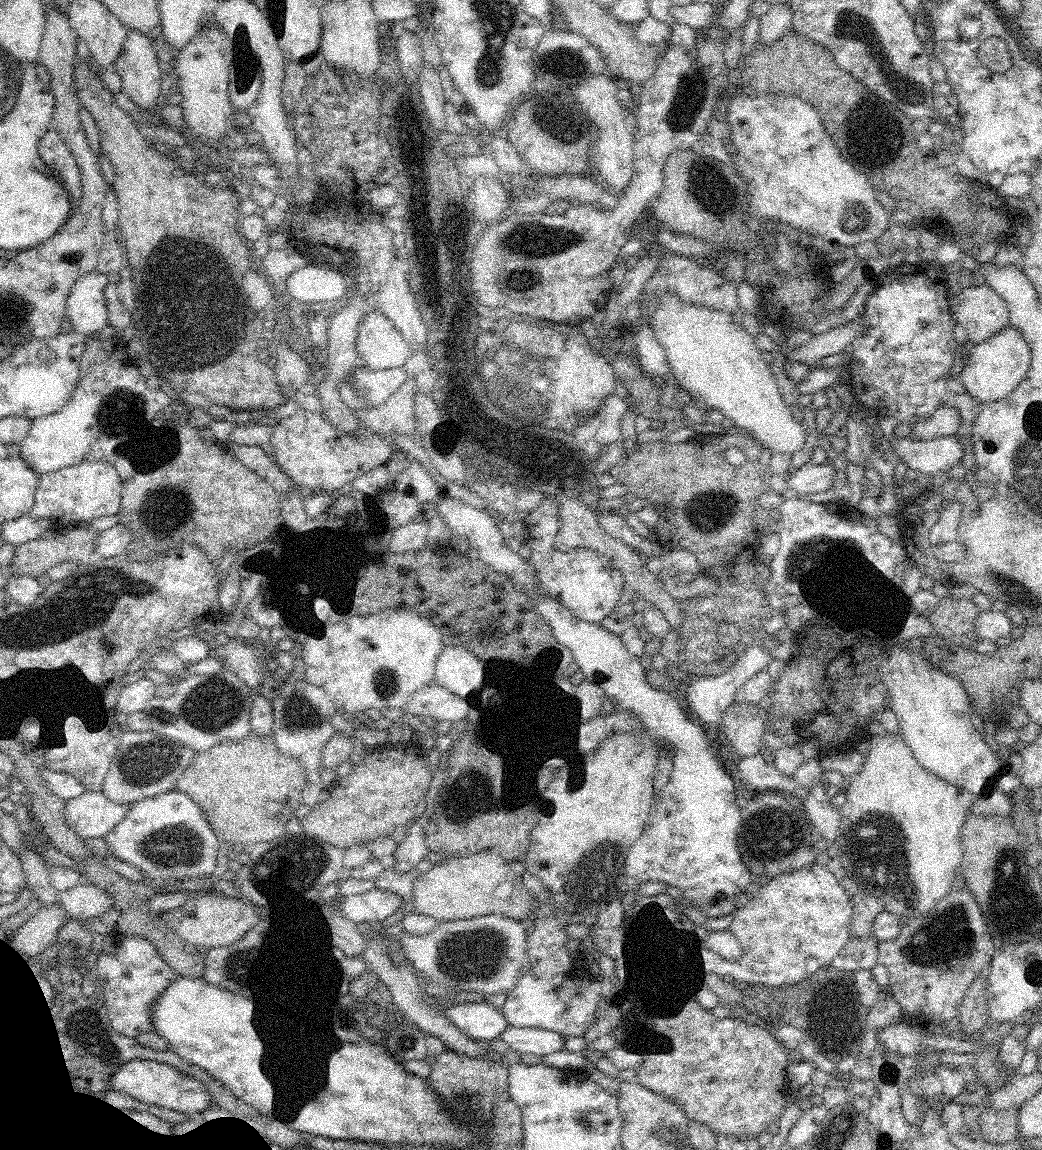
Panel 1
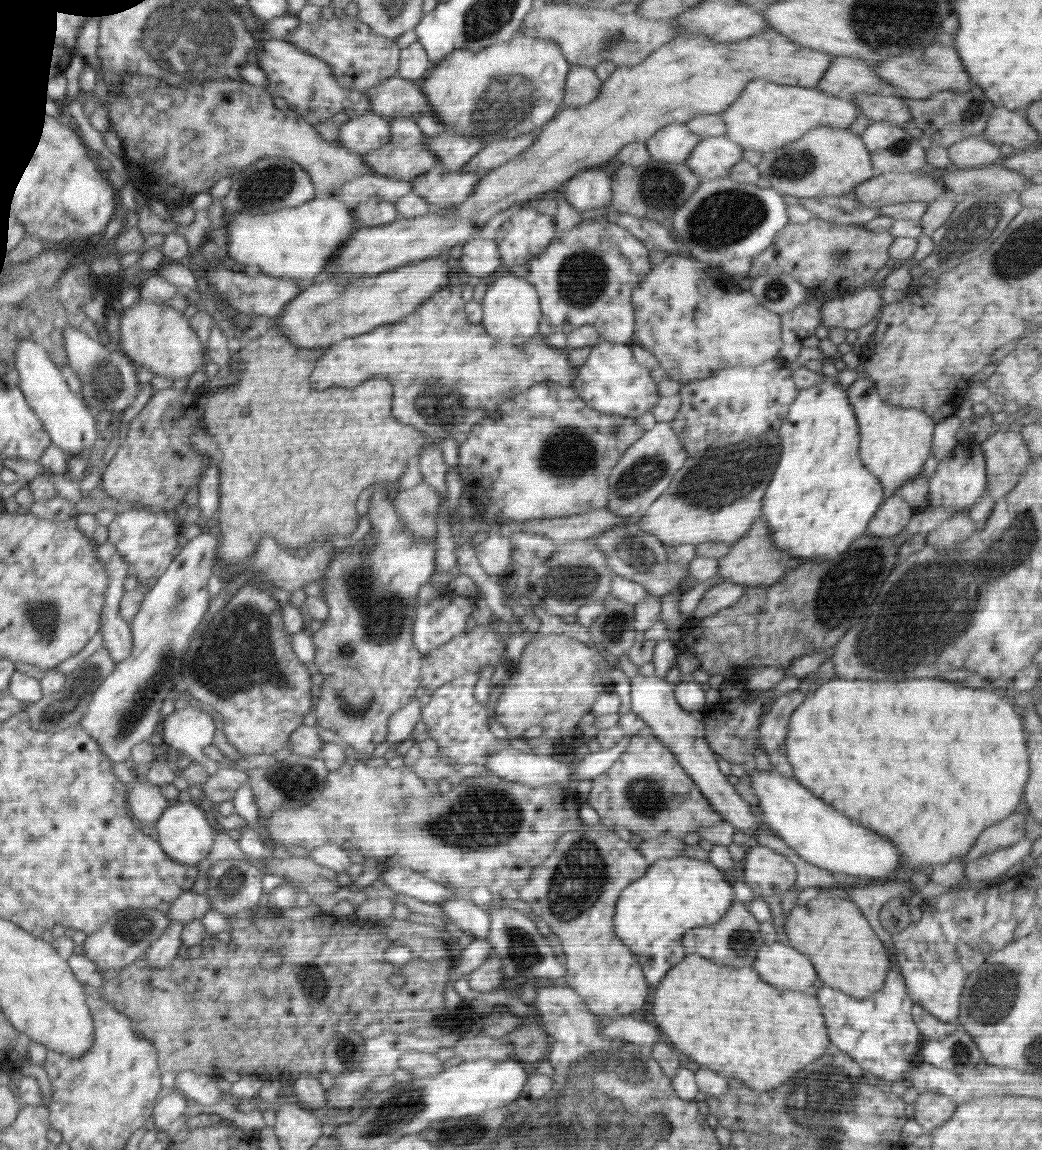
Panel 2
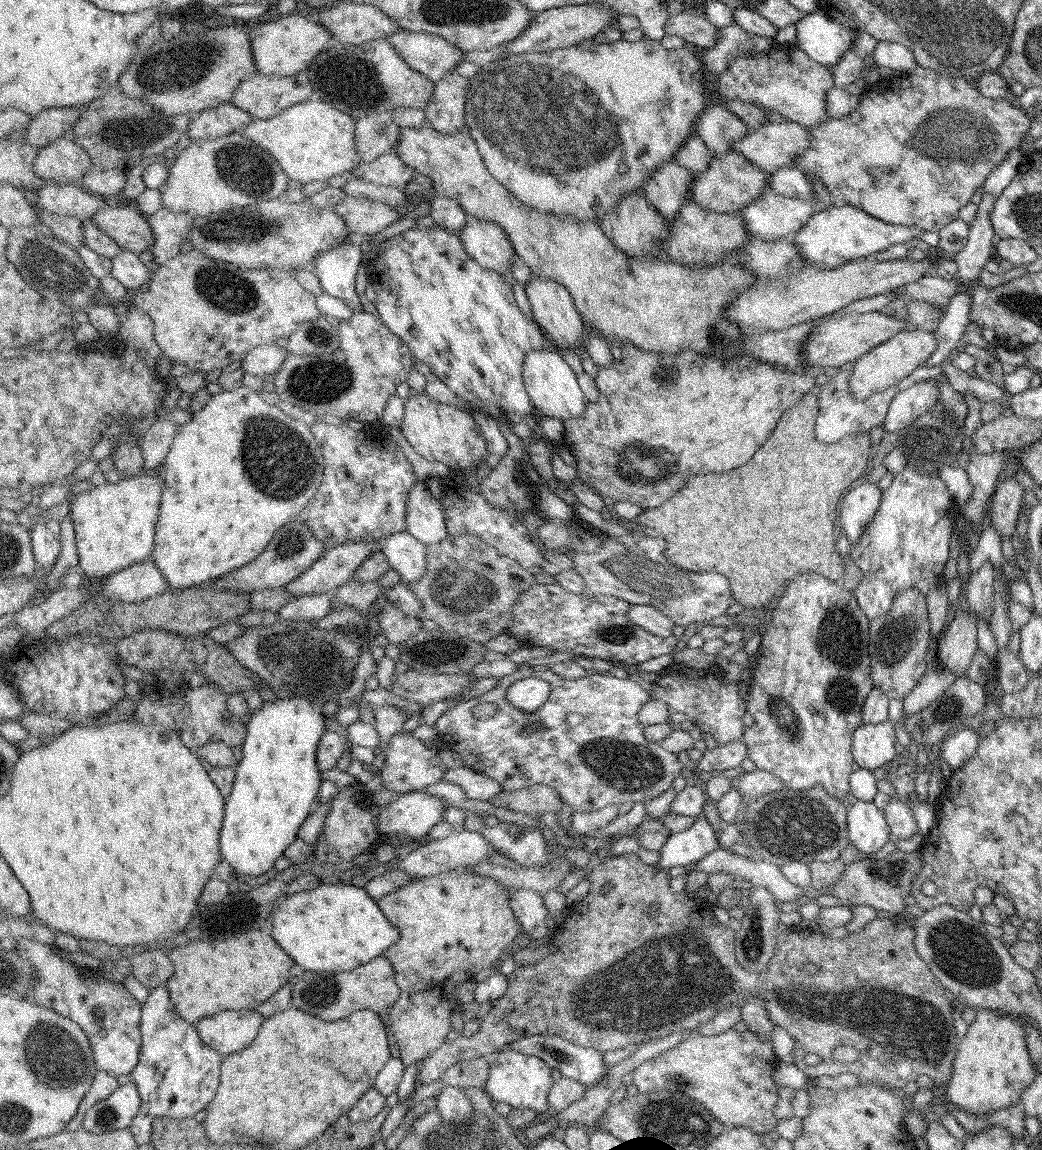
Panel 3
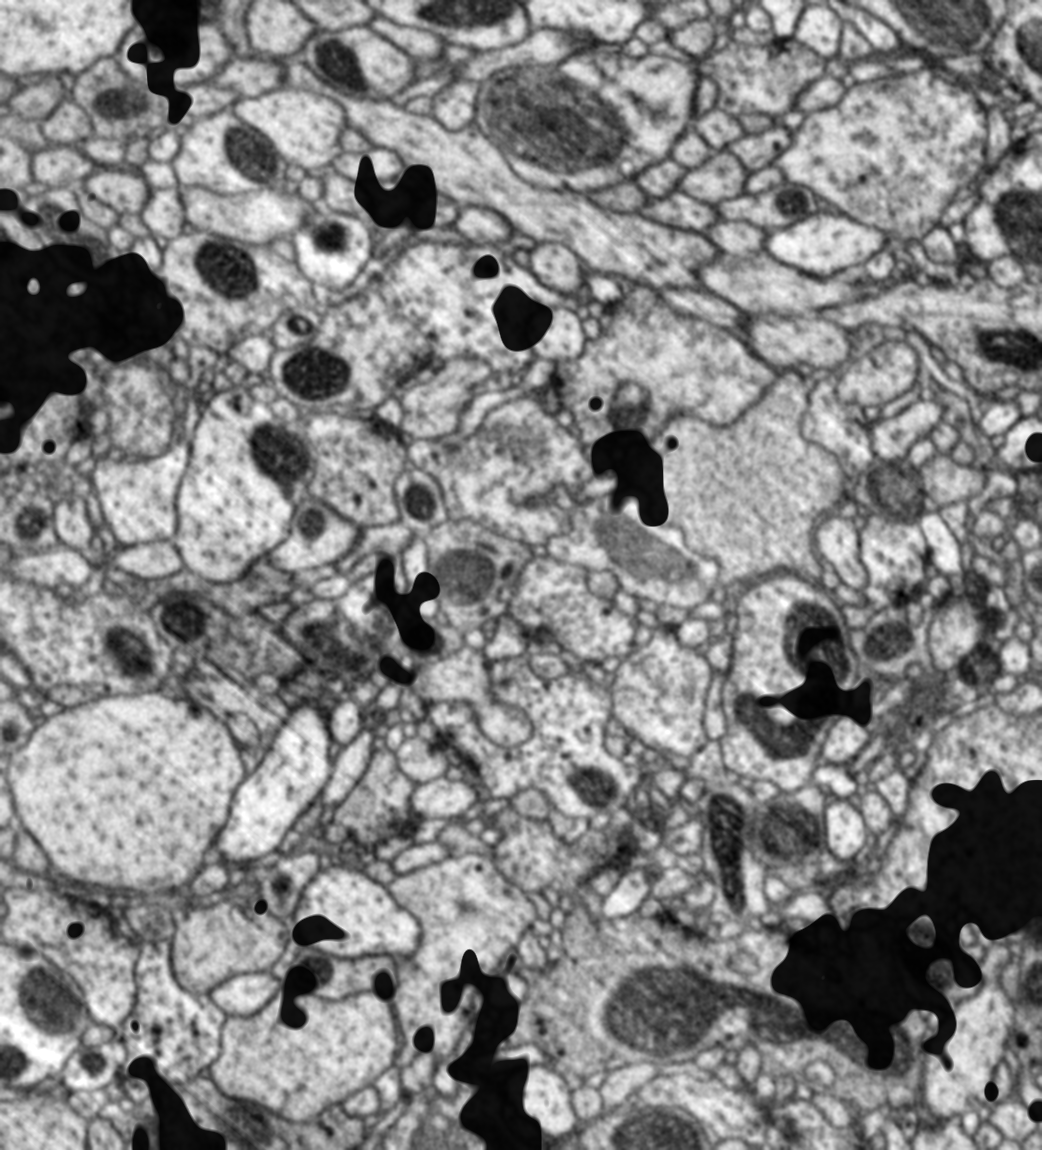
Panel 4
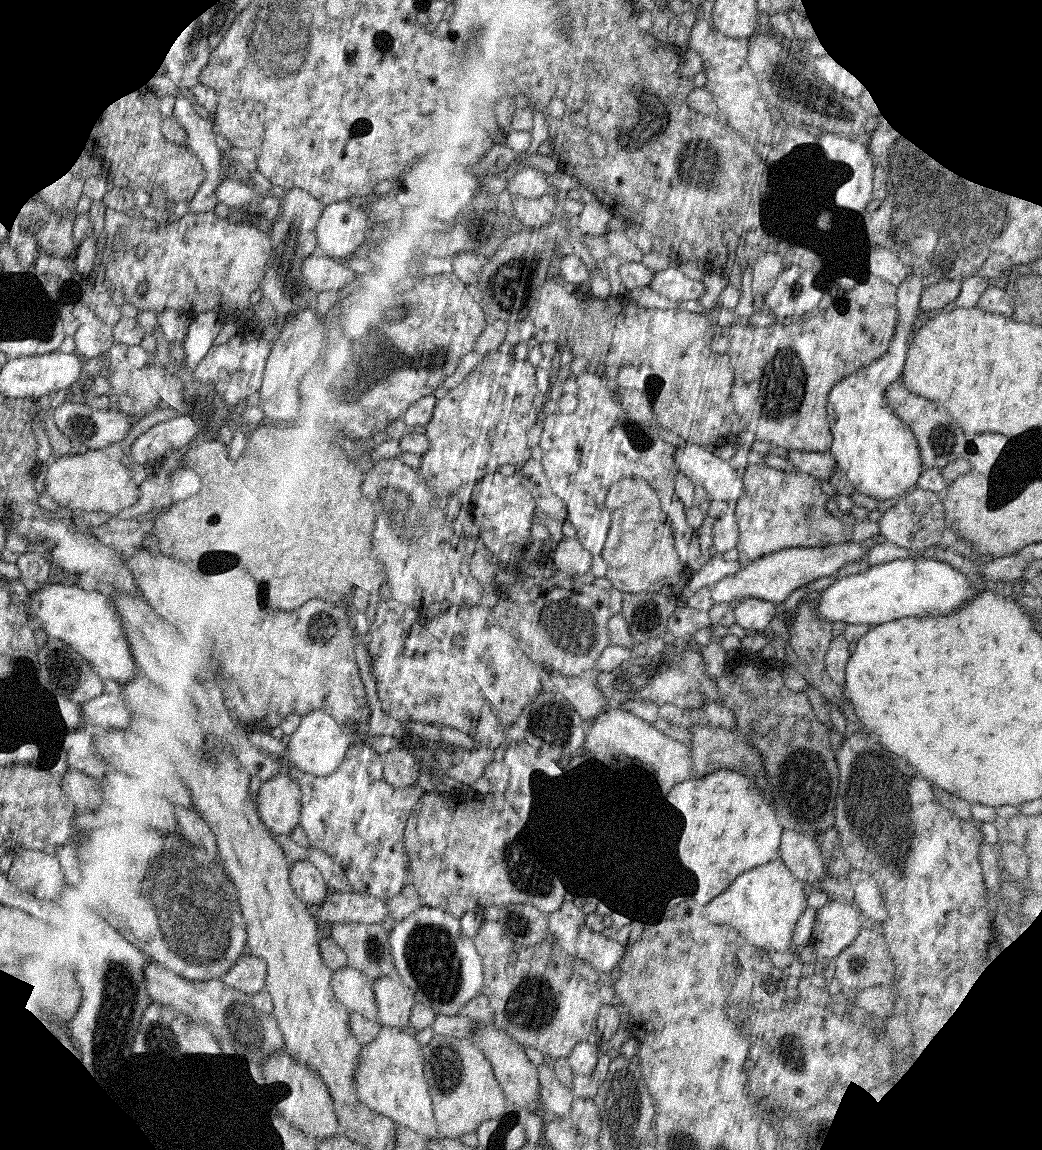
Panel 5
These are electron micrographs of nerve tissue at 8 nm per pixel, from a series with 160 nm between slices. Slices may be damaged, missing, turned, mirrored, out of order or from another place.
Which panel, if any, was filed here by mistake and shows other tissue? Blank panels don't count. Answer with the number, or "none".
1

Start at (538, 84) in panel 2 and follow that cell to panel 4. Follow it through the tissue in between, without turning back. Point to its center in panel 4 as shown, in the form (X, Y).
(636, 108)

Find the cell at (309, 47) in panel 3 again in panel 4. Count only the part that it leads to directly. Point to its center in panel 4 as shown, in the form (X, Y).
(276, 28)

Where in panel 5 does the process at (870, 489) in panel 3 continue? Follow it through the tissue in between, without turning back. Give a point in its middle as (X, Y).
(296, 351)

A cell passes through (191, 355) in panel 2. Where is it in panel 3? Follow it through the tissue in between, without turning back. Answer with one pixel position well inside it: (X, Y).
(882, 367)

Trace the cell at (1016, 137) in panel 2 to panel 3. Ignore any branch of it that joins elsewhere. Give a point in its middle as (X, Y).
(62, 161)

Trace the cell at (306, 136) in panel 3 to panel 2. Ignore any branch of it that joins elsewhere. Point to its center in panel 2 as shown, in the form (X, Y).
(775, 113)

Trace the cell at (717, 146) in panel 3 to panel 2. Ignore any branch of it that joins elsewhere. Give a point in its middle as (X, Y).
(396, 98)

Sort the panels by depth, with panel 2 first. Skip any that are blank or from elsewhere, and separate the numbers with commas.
2, 5, 4, 3

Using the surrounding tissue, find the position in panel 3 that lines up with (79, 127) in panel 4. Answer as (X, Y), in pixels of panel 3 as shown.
(61, 157)

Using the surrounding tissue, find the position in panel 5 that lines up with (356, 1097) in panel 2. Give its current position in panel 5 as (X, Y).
(748, 83)

